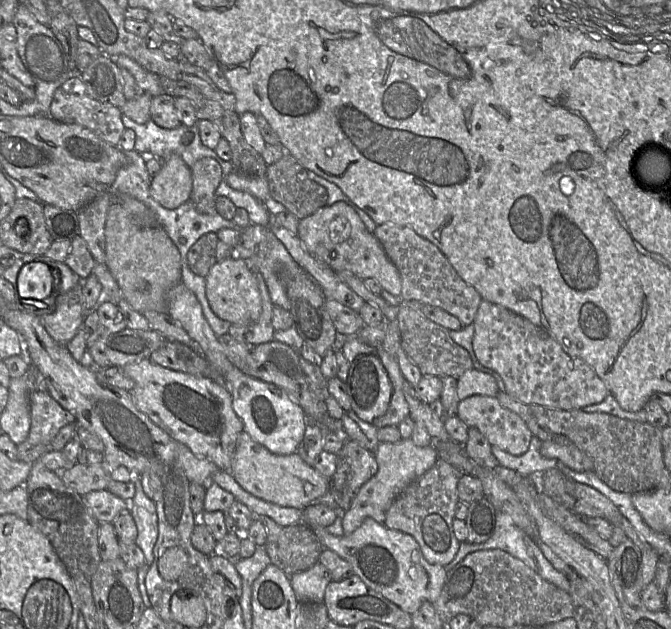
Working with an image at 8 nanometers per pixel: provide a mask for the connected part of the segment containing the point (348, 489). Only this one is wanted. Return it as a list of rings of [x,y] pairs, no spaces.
[[[346,439],[336,455],[336,471],[329,481],[329,492],[342,510],[349,510],[362,486],[378,472],[375,453]]]

